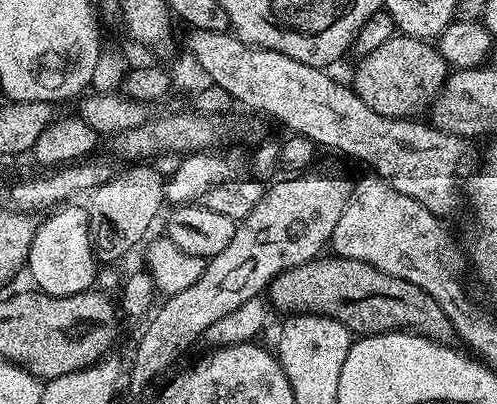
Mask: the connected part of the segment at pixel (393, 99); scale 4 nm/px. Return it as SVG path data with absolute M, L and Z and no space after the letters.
M393 35L380 47L359 58L360 66L350 80L351 88L378 115L416 119L424 108L433 104L434 98L447 81L450 66L442 59L435 44L418 37Z

